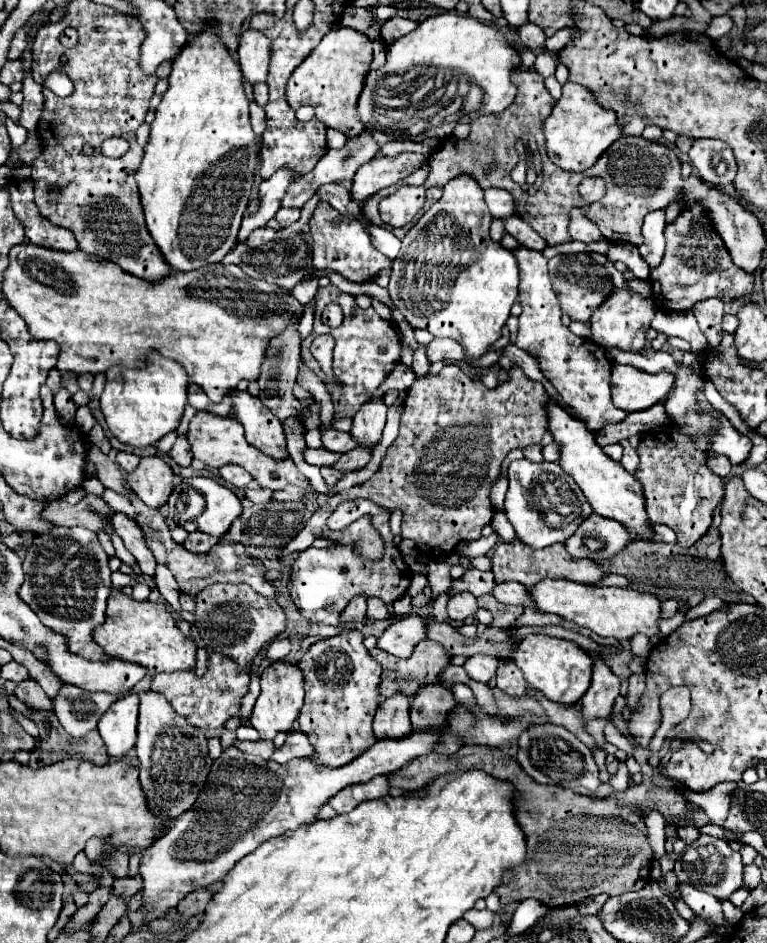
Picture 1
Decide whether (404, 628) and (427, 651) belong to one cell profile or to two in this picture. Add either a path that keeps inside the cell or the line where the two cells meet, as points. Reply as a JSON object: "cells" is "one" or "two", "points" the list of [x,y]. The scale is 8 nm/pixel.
{"cells":"two","points":[[377,647],[398,658],[408,659],[409,655],[412,655],[416,644],[426,639]]}

